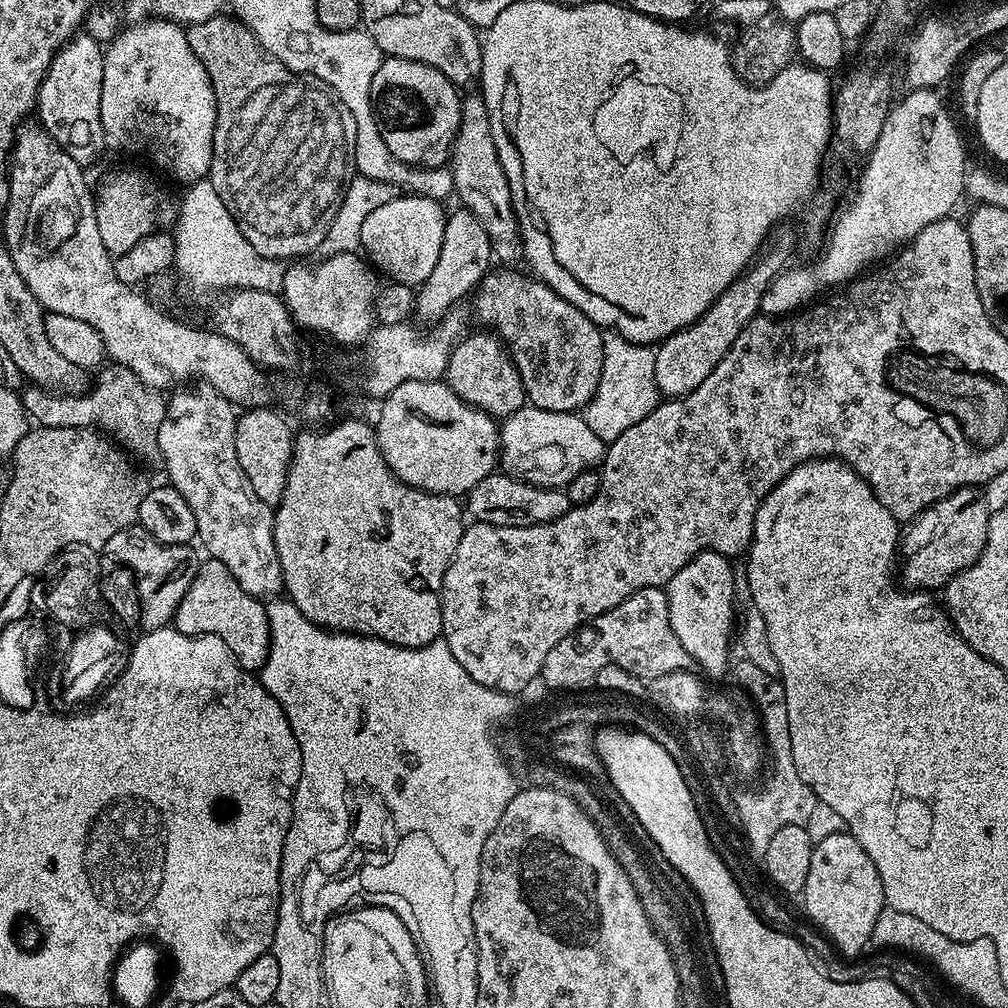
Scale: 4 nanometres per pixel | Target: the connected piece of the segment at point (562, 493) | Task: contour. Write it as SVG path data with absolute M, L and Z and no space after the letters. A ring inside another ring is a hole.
M497 470L491 472L474 490L466 494L466 512L477 524L490 526L538 526L549 524L562 514L569 512L574 505L570 502L567 491L562 488L543 488L527 484L525 480L515 480L513 476ZM468 500L468 504L467 504Z

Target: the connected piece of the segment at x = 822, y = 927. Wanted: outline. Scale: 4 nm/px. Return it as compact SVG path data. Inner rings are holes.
M847 831L822 836L813 843L810 871L806 874L802 899L804 899L804 912L809 916L807 919L828 938L832 948L844 958L856 956L864 947L869 947L874 934L874 922L878 922L878 914L886 907L882 878L878 878L878 870L874 870L870 854L866 854L866 850L862 850L862 846L858 846L858 842L848 835Z

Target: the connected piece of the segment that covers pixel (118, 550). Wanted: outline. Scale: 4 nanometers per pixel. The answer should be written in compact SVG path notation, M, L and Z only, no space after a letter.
M133 526L118 530L110 542L103 546L105 553L113 556L117 565L128 568L134 574L140 599L139 627L144 632L167 628L176 619L176 611L194 582L196 569L200 567L201 557L196 557L195 547L187 544L163 544L144 528Z

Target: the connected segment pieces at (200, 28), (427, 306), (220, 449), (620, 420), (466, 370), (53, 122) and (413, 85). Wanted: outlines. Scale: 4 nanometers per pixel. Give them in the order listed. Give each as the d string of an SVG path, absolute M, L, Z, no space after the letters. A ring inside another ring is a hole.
M228 14L211 16L206 22L187 25L188 41L206 74L212 83L214 98L216 99L216 125L214 126L214 150L212 151L212 172L224 172L224 184L222 183L222 195L232 210L232 217L238 222L246 242L258 250L267 260L278 260L281 262L292 262L297 258L304 258L307 252L315 253L326 237L330 226L336 221L338 210L344 201L344 195L348 189L348 183L353 176L357 175L356 159L354 158L354 146L356 145L356 123L346 110L346 102L333 90L331 84L322 82L317 76L297 74L292 72L283 64L268 55L263 48L257 44L252 32L242 21Z
M457 207L457 212L449 211L444 222L444 237L438 254L438 262L430 278L419 285L414 305L415 315L425 320L425 325L439 324L448 309L457 307L464 295L475 289L483 276L487 276L493 263L492 243L478 218L466 207ZM468 292L468 293L467 293Z
M203 382L173 391L166 400L162 426L158 426L163 471L168 472L167 483L186 498L207 555L222 562L251 596L276 598L284 579L274 546L274 508L254 494L250 478L238 466L238 450L234 450L237 415L225 396Z
M615 334L605 335L602 342L602 378L598 378L598 390L594 398L582 409L586 426L605 442L618 438L630 426L646 418L661 403L662 397L654 382L656 353L649 345L635 344Z
M488 330L465 335L450 354L448 369L443 379L470 406L482 410L493 418L503 418L525 407L526 397L522 378L499 336ZM473 334L473 336L472 336Z
M77 34L61 48L60 53L52 59L50 70L44 75L44 80L40 84L40 92L36 95L35 111L40 112L39 123L45 132L50 134L50 138L54 138L54 142L58 142L58 146L62 146L62 150L66 150L66 154L70 154L70 158L74 158L74 162L78 162L82 166L89 166L100 156L100 151L105 151L104 135L102 134L102 66L104 65L104 48L98 42L94 42L94 38L83 34Z
M395 58L381 59L378 74L374 74L374 82L370 86L372 95L372 111L380 127L382 138L390 150L390 154L403 164L419 166L425 170L442 168L449 163L452 155L452 144L460 129L460 101L462 99L457 85L448 81L446 74L413 60Z

